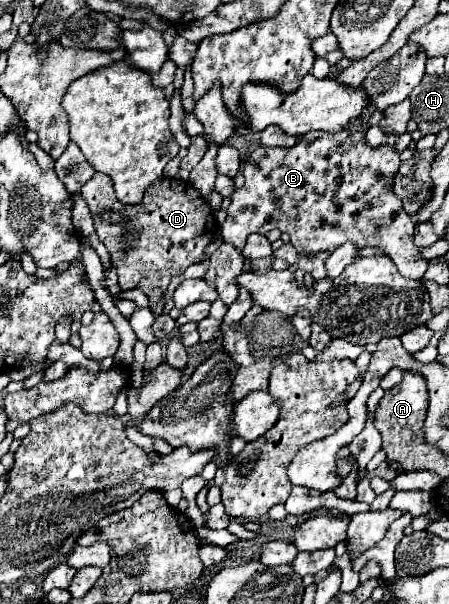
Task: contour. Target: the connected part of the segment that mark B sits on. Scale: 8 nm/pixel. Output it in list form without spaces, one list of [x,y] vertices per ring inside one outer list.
[[[364,110],[364,114],[360,114],[352,126],[346,126],[338,134],[308,132],[300,136],[300,142],[296,142],[292,148],[256,148],[242,164],[246,182],[232,194],[228,216],[222,224],[224,242],[236,246],[236,250],[242,250],[248,234],[266,234],[272,228],[280,228],[280,232],[290,236],[290,244],[300,250],[300,254],[332,254],[344,242],[352,242],[356,246],[372,246],[390,256],[404,278],[420,280],[428,268],[428,262],[418,258],[420,248],[412,244],[414,222],[404,212],[400,198],[392,190],[394,174],[402,160],[392,146],[382,144],[372,148],[366,142],[368,118],[370,110]]]

